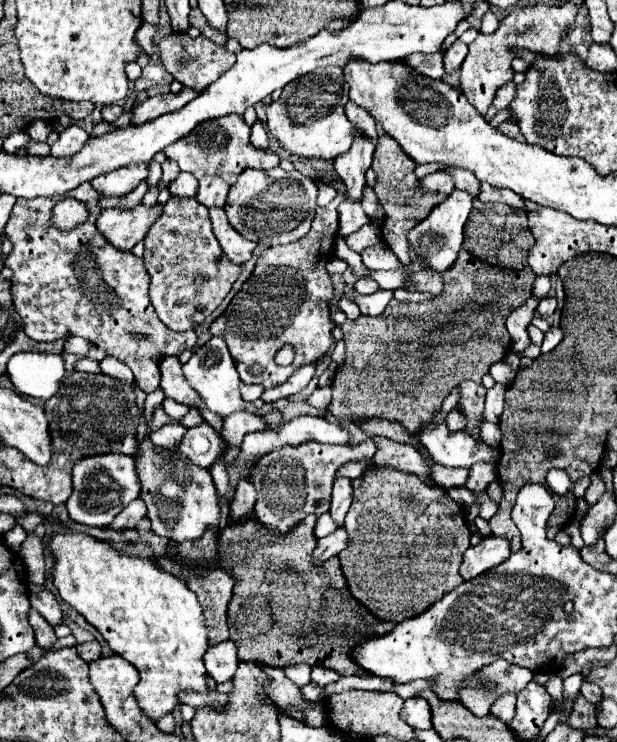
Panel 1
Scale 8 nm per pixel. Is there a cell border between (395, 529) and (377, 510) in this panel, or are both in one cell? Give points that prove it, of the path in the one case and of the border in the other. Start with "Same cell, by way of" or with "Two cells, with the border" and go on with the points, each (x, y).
Same cell, by way of (382, 521)

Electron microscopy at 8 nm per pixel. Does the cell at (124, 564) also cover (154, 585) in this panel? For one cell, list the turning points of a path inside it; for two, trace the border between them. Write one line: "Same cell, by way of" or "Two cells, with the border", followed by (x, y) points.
Same cell, by way of (142, 573)

